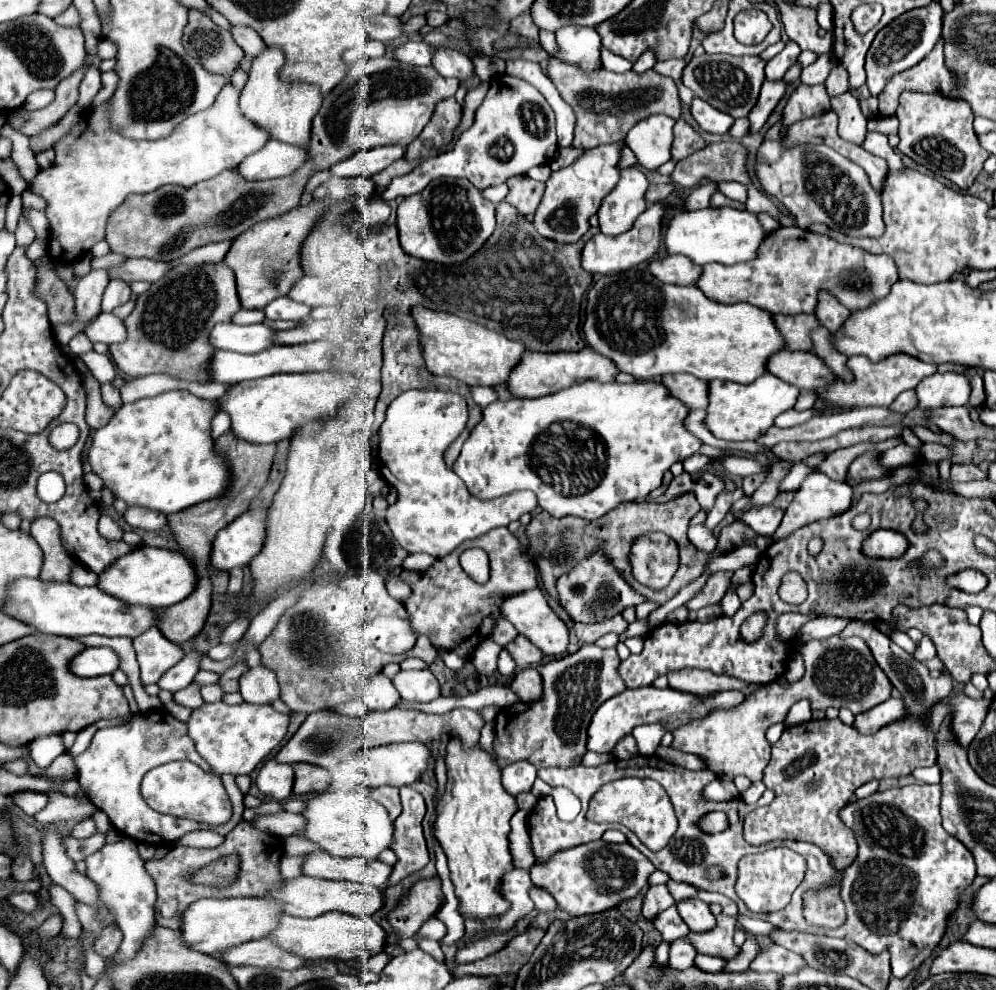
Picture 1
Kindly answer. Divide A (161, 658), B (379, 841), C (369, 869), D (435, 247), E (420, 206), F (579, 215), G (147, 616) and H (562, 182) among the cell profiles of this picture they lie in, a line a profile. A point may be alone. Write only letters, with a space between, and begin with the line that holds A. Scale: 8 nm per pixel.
A
B
C
D E
F H
G

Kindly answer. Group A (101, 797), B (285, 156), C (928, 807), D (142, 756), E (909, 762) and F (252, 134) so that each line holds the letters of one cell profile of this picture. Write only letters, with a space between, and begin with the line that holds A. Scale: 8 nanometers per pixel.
A D
B
C
E
F

